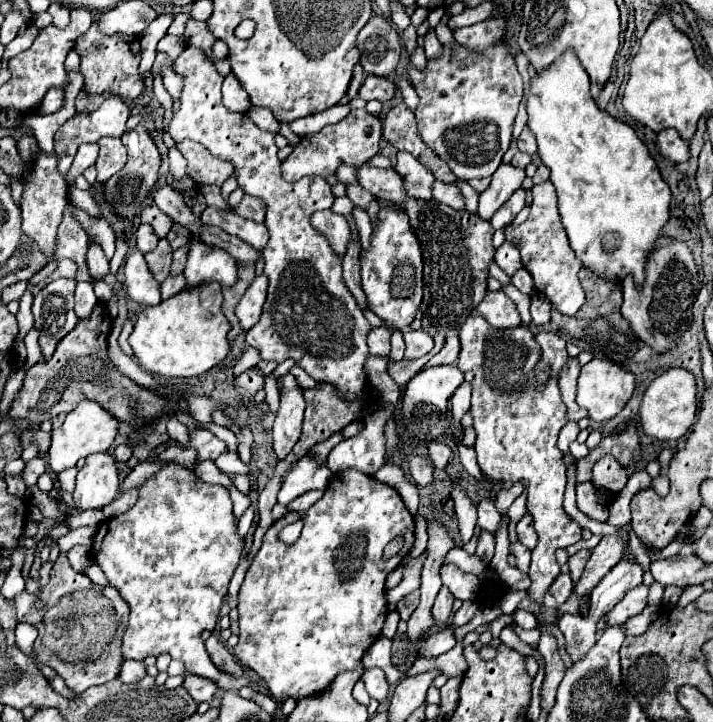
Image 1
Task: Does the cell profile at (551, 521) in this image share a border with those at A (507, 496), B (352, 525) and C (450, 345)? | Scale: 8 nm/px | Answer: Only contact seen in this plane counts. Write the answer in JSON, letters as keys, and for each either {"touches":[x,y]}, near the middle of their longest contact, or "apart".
{"A":{"touches":[523,481]},"B":"apart","C":{"touches":[459,344]}}

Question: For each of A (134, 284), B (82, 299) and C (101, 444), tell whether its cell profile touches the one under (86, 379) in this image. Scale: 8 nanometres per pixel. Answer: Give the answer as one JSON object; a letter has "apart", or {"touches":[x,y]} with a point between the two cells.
{"A":"apart","B":{"touches":[90,314]},"C":{"touches":[98,404]}}

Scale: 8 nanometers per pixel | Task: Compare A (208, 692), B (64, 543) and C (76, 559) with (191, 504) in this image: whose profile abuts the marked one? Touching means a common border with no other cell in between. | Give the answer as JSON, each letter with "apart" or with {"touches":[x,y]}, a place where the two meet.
{"A":{"touches":[204,677]},"B":{"touches":[94,537]},"C":{"touches":[91,554]}}

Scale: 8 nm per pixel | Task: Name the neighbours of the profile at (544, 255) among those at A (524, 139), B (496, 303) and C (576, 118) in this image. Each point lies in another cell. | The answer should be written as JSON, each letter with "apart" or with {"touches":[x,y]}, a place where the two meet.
{"A":"apart","B":"apart","C":{"touches":[563,226]}}

